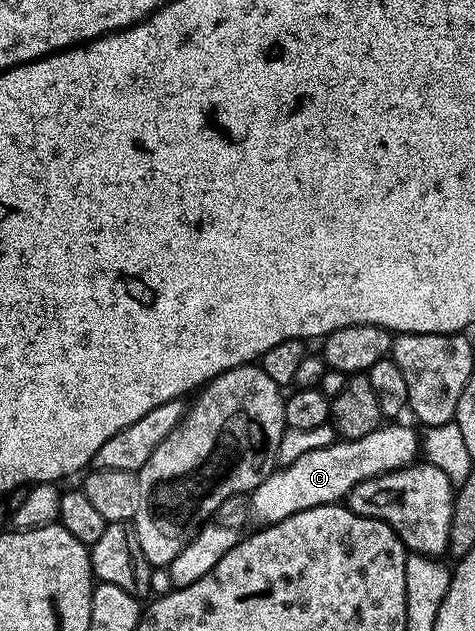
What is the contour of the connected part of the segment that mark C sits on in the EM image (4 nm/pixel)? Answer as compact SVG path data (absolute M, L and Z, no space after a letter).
M382 425L376 427L367 437L358 439L341 439L335 441L330 447L323 449L311 449L311 453L303 453L299 461L291 465L274 469L258 487L248 496L247 502L253 506L253 515L258 519L258 524L268 525L278 523L303 509L311 509L319 505L328 503L340 504L342 500L349 496L351 489L371 477L379 477L388 471L398 471L409 466L419 455L419 435L409 427L388 427Z

